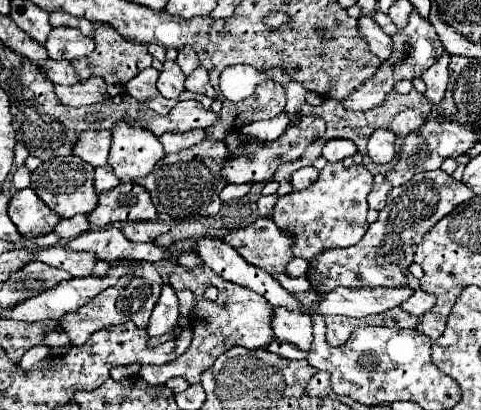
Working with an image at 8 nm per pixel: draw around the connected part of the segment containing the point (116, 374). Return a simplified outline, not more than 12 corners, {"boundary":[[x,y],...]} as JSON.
{"boundary":[[138,364],[112,368],[114,380],[136,376]]}

